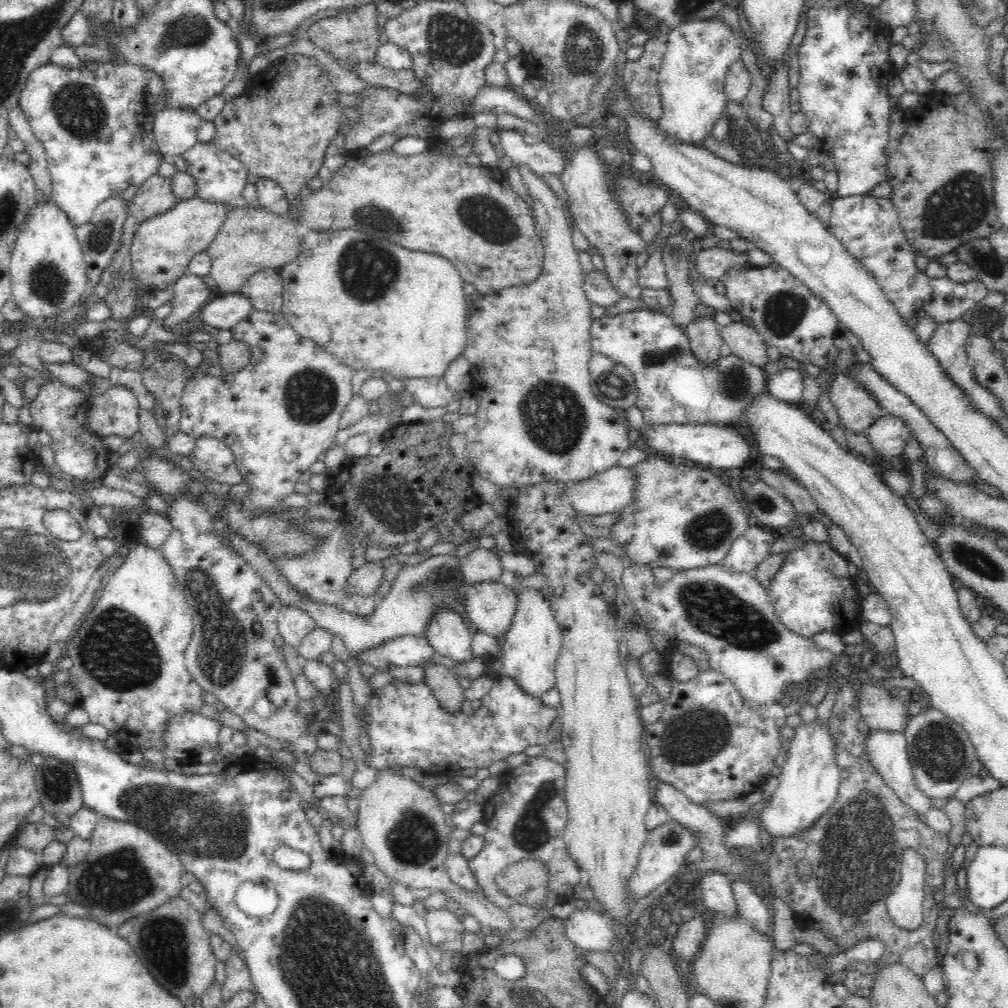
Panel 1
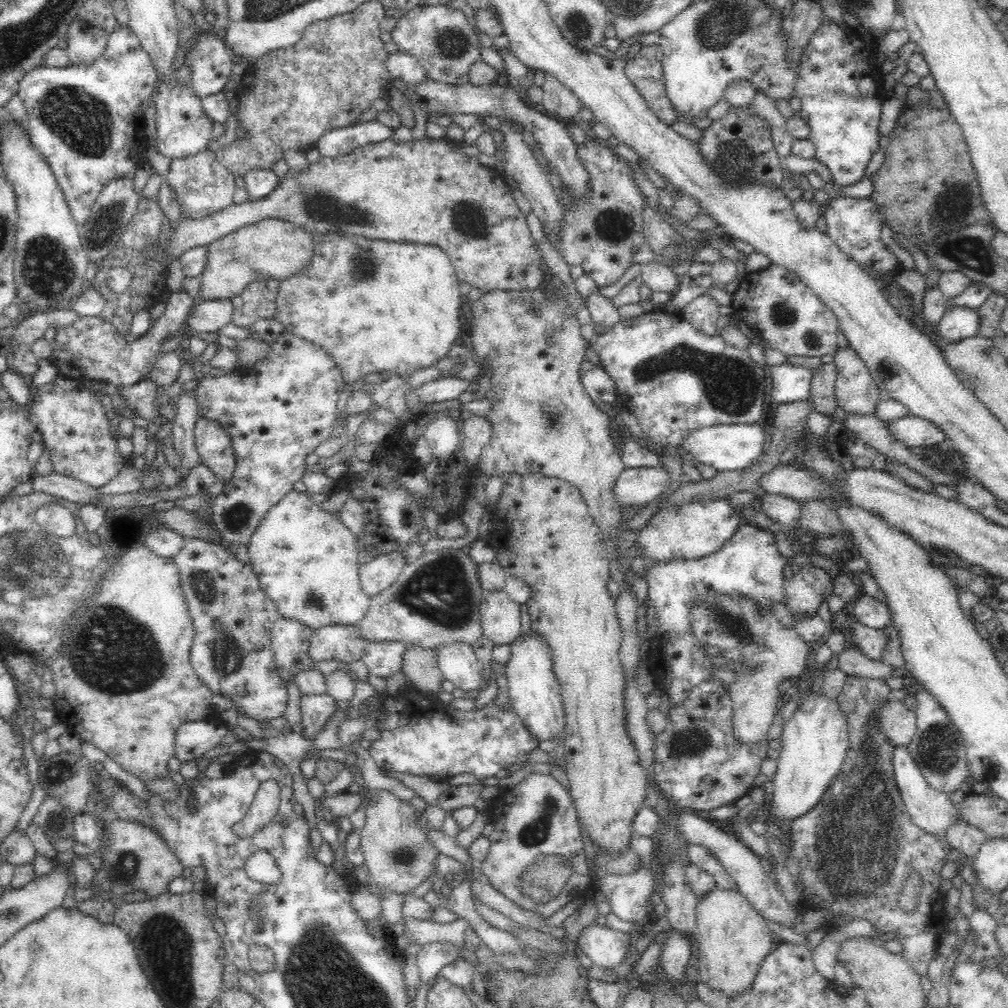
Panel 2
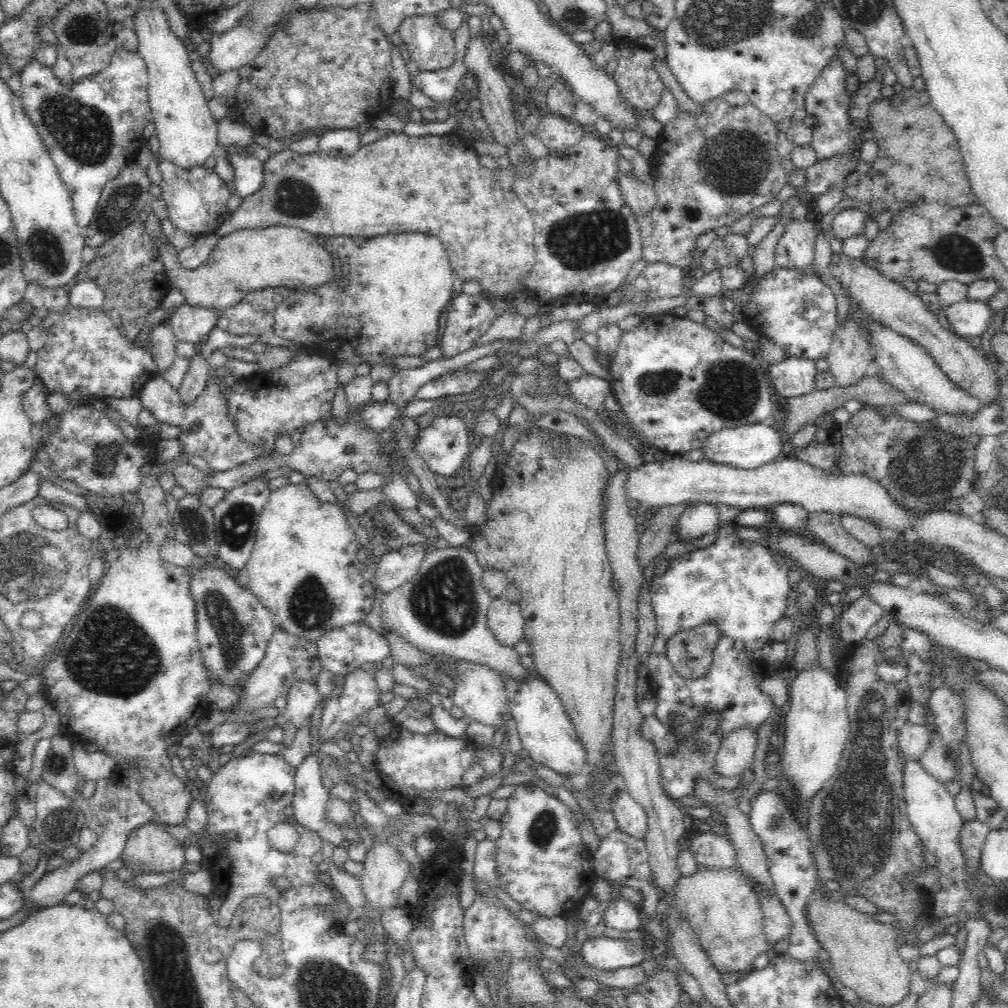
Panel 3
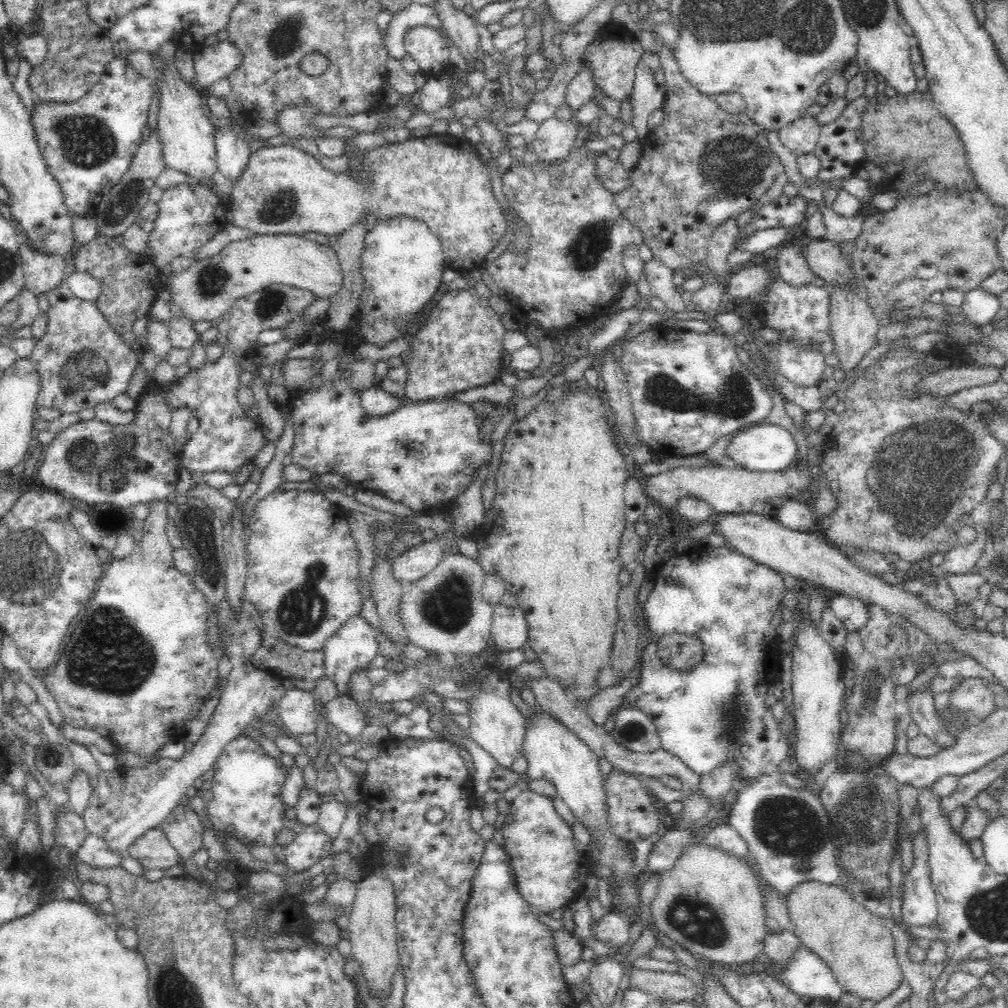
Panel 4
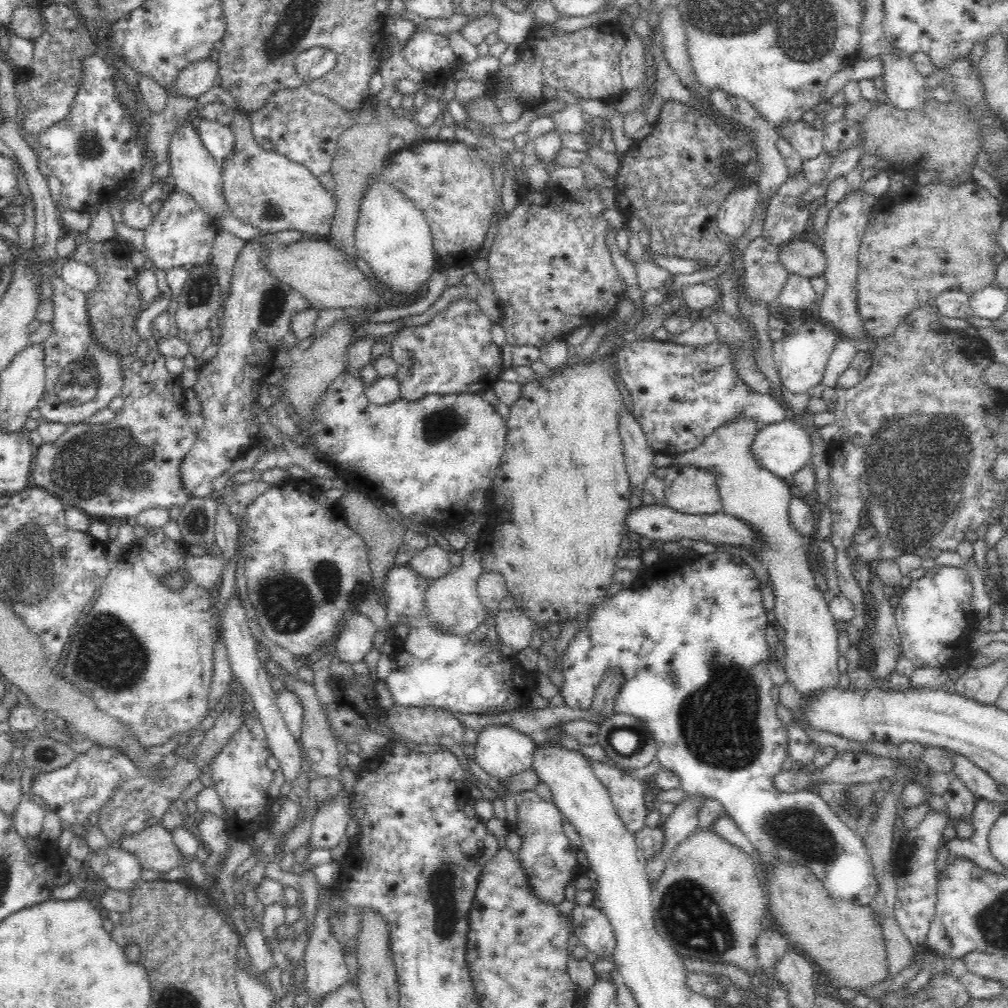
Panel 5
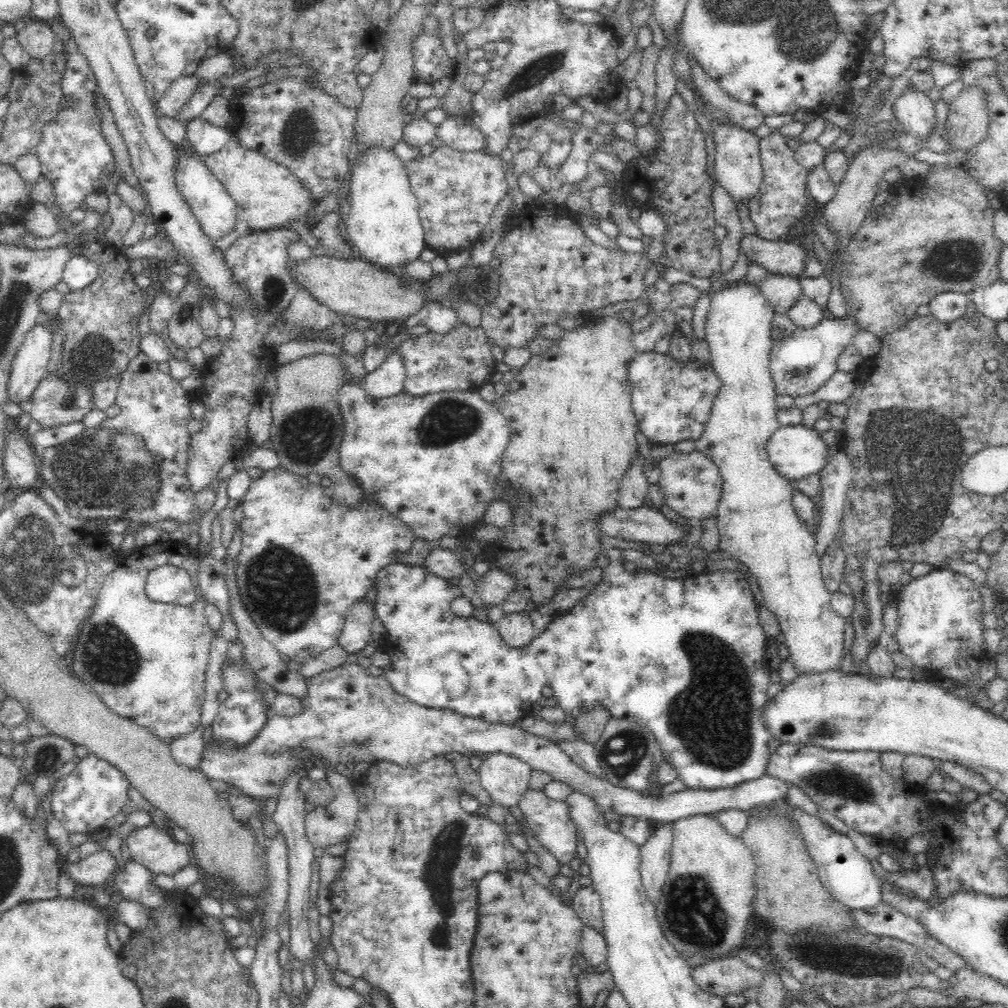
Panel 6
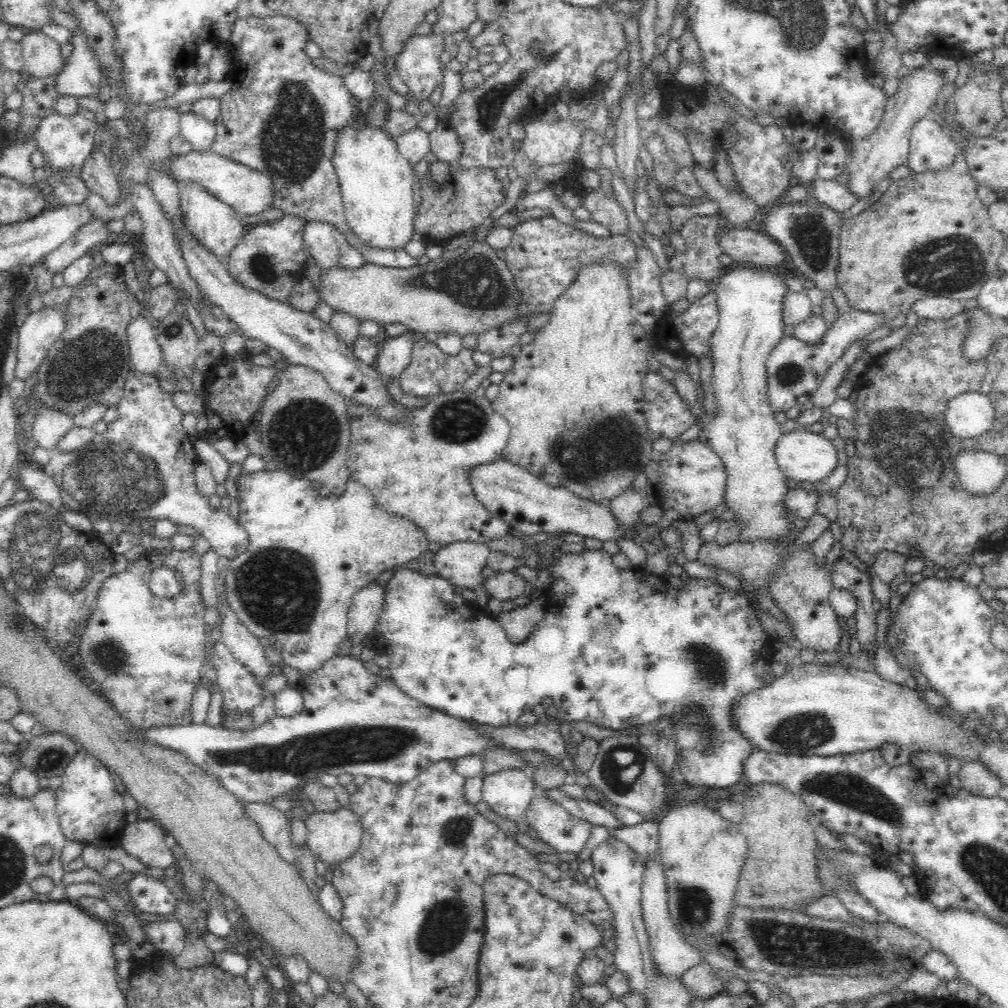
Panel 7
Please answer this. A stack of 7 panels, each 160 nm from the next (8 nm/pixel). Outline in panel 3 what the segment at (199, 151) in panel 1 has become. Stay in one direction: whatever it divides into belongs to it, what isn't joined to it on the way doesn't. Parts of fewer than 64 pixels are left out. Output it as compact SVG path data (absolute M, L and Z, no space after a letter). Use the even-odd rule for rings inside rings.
M160 158L157 167L162 175L161 196L168 207L168 219L176 229L198 238L214 234L220 217L229 211L226 206L231 186L226 184L212 169L203 166L182 168Z

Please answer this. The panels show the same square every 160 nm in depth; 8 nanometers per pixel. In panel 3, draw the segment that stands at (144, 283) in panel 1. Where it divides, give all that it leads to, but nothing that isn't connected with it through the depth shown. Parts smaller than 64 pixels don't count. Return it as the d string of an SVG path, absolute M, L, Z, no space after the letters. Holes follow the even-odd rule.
M404 132L391 133L375 142L366 144L365 146L359 146L358 150L348 157L334 157L320 150L304 155L294 154L291 150L278 150L278 152L270 153L268 158L262 162L262 169L264 169L264 174L262 174L262 184L258 186L258 190L254 190L254 194L244 196L236 212L230 213L228 211L221 216L214 234L221 237L244 229L282 225L305 230L307 233L326 240L344 236L372 238L374 236L380 236L380 234L389 234L390 232L410 232L410 230L415 230L416 232L422 232L440 239L440 242L445 246L448 253L450 267L452 267L455 276L462 278L462 280L473 278L480 283L483 292L494 292L494 294L499 296L505 296L509 292L519 292L521 286L519 286L518 282L522 278L526 278L526 274L532 270L532 266L536 262L536 247L533 243L535 224L533 223L532 214L530 214L527 206L512 191L504 190L494 180L493 172L482 166L479 154L472 146L472 139L465 138L462 134L453 133L411 137Z

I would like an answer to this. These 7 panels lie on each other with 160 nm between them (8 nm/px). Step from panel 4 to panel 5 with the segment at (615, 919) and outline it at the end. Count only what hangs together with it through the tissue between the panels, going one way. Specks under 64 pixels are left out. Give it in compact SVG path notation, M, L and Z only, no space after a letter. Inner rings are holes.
M592 904L575 905L570 916L575 935L588 951L600 958L613 952L614 929L599 909Z

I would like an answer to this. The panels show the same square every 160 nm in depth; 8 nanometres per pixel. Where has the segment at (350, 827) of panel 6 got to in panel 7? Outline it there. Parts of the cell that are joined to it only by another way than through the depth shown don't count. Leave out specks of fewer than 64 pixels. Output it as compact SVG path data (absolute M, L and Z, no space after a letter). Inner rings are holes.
M341 807L340 810L330 813L317 812L310 815L310 818L305 821L305 825L309 833L306 844L326 868L334 868L342 861L352 858L360 850L363 831L359 820L350 808Z

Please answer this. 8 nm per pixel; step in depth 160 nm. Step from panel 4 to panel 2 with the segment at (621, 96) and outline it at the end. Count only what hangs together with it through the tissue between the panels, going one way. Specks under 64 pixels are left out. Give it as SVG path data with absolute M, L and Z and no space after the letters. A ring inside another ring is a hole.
M659 44L642 46L632 59L627 59L624 72L638 90L648 108L667 125L676 120L663 79L663 50Z

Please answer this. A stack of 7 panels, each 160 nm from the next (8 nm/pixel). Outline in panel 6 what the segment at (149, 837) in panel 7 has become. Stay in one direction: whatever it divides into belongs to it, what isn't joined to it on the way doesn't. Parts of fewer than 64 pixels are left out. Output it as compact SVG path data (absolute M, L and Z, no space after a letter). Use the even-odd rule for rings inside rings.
M153 823L130 832L127 840L131 859L144 865L154 875L172 877L192 863L189 846L175 842L167 828Z

